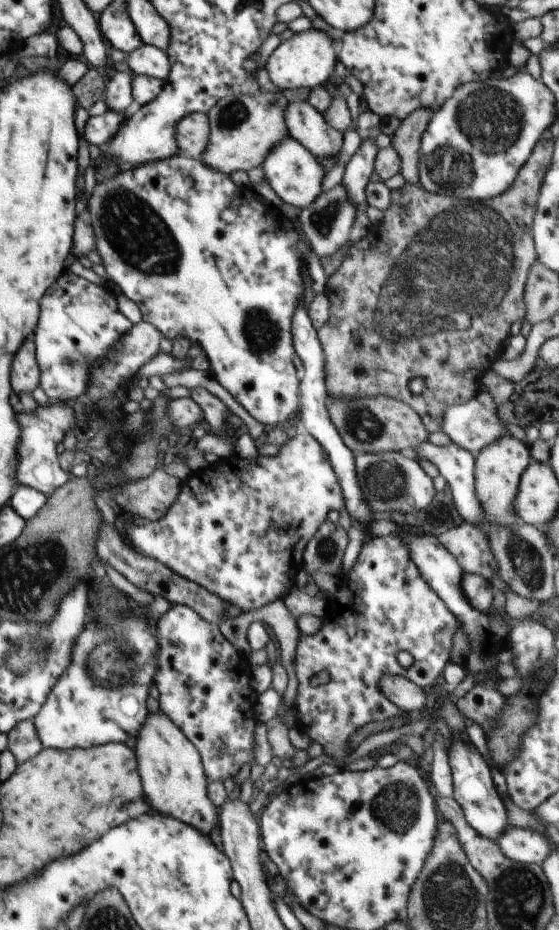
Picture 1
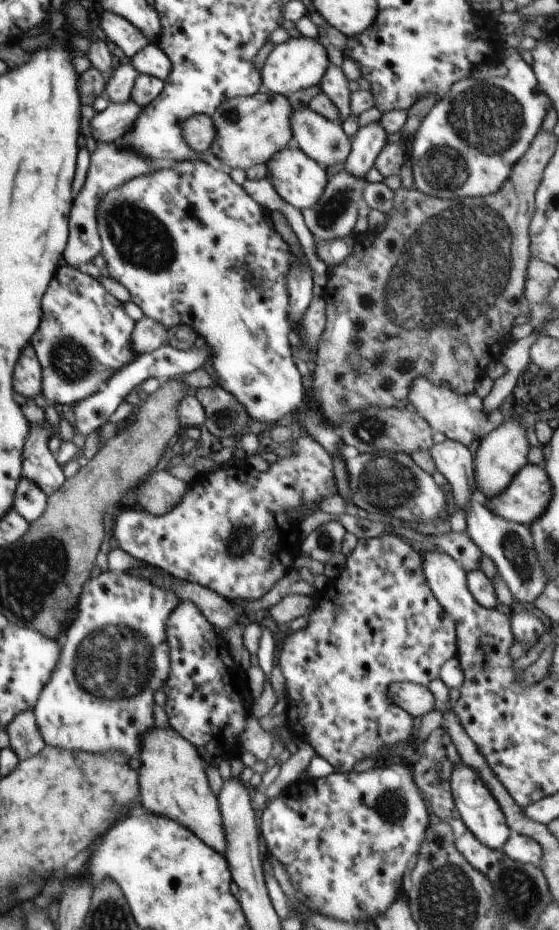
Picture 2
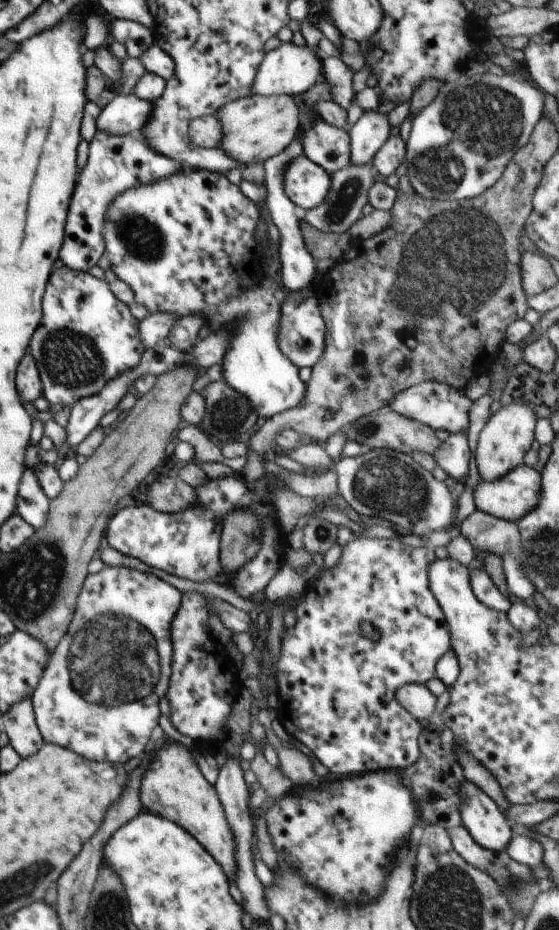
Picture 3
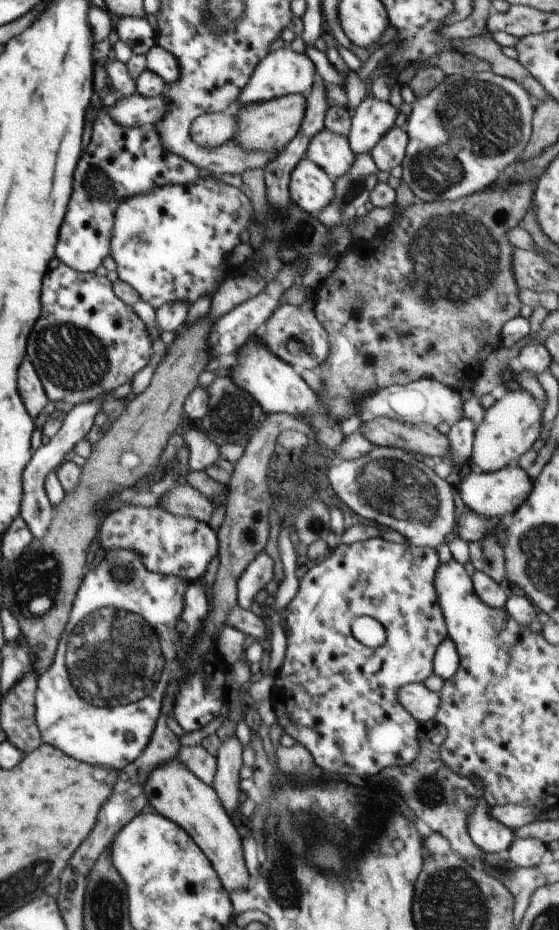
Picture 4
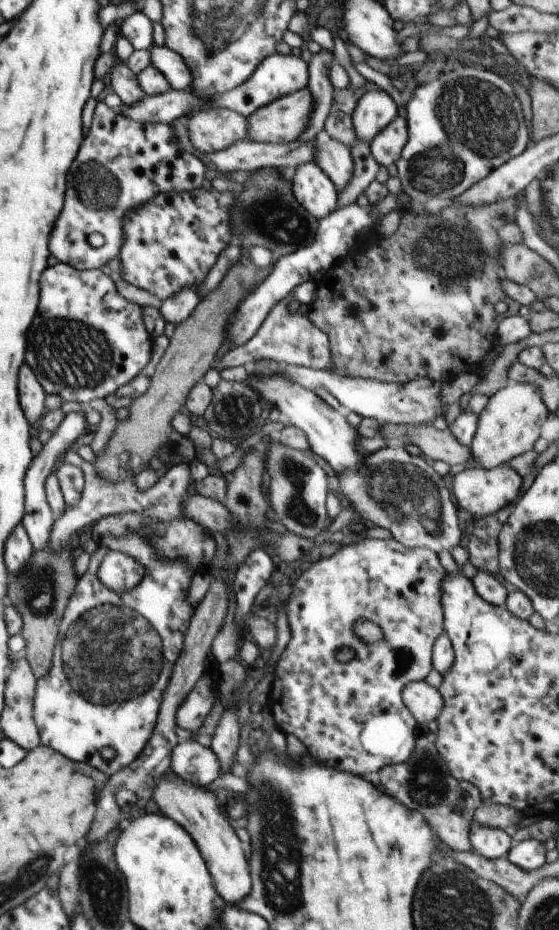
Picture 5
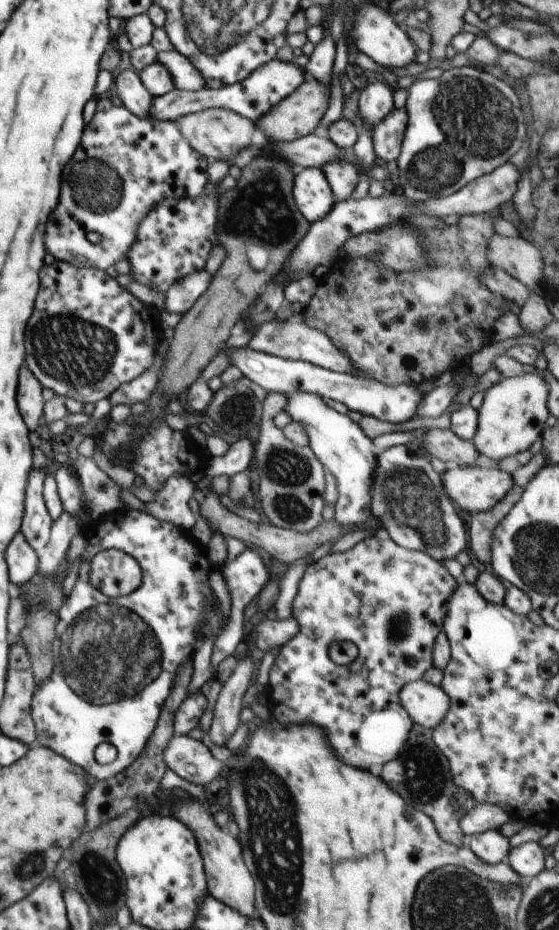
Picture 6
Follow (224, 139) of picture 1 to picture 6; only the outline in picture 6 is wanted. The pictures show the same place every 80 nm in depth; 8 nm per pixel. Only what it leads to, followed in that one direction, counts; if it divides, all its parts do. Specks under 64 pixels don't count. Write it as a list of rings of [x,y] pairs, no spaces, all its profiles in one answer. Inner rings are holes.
[[[308,78],[290,96],[268,110],[264,117],[260,117],[257,124],[254,123],[256,129],[259,128],[267,140],[274,143],[280,140],[293,141],[308,136],[321,122],[328,108],[331,92],[329,87],[325,87],[320,81]]]

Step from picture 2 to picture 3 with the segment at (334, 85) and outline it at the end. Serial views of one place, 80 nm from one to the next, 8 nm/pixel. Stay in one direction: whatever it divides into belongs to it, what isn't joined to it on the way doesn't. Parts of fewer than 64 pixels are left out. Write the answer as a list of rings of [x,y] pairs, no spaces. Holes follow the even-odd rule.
[[[339,57],[323,58],[323,80],[331,90],[331,99],[339,104],[346,112],[355,100],[355,91],[352,89],[353,74]]]

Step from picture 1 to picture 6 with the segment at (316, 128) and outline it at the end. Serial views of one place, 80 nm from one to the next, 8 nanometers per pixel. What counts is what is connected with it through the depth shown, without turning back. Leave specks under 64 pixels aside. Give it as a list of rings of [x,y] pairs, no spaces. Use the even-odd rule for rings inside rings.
[[[345,158],[332,159],[321,166],[335,198],[343,201],[350,198],[360,178],[358,168],[352,161]]]

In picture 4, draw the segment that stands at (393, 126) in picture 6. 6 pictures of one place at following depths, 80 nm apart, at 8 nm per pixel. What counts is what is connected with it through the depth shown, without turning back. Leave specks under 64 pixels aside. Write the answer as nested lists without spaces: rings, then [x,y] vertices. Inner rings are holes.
[[[392,127],[383,136],[370,154],[380,171],[390,172],[392,168],[401,166],[408,139],[404,127]]]

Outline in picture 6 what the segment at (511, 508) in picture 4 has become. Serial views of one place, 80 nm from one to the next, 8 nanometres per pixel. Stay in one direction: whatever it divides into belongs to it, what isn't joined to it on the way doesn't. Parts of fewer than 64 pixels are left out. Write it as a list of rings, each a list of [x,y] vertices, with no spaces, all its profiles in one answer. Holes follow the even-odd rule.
[[[481,463],[472,466],[449,465],[448,470],[444,472],[443,485],[452,502],[459,504],[460,509],[471,513],[489,511],[513,488],[514,480],[512,475],[499,467],[488,468]]]

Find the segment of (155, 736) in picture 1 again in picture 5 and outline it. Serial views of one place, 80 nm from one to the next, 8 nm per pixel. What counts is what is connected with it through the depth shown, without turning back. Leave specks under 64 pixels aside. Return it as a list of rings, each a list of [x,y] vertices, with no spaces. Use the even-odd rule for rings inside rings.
[[[169,770],[155,782],[150,790],[150,797],[164,815],[183,826],[194,839],[210,871],[217,893],[226,905],[236,906],[243,903],[251,893],[251,870],[242,841],[228,822],[227,814],[220,812],[221,805],[216,795]]]

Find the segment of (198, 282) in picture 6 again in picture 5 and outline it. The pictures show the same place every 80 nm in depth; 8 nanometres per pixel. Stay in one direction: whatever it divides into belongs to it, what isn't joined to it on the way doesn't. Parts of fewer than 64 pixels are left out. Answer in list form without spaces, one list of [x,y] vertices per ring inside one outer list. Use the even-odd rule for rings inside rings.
[[[186,287],[171,297],[167,297],[159,309],[165,322],[170,322],[170,324],[175,324],[175,326],[184,322],[200,302],[198,290],[198,287],[194,289]]]

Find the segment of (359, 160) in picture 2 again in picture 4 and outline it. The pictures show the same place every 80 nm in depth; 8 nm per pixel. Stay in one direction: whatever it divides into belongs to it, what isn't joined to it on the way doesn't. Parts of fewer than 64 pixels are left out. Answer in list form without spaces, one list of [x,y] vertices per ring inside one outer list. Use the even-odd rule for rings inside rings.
[[[366,98],[351,117],[351,129],[347,134],[350,148],[356,155],[370,155],[371,150],[394,127],[399,112],[390,102]]]

